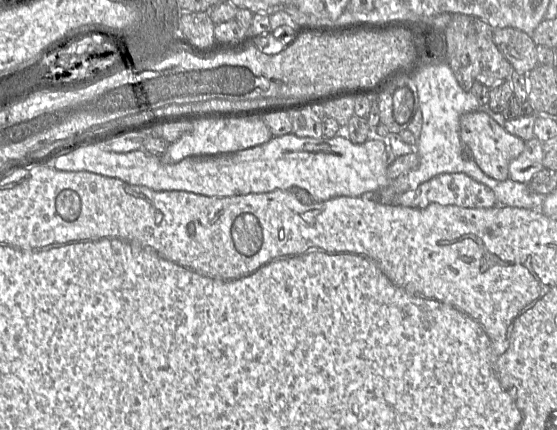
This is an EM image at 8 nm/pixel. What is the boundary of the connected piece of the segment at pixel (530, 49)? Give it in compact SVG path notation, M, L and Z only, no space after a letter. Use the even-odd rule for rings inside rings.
M512 27L497 28L493 41L515 71L530 72L539 65L537 45L525 32Z

